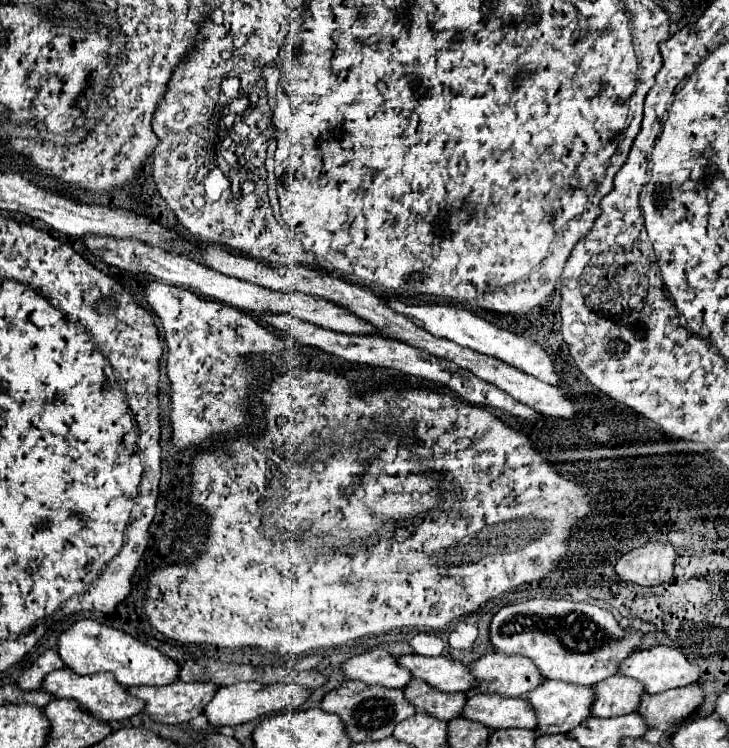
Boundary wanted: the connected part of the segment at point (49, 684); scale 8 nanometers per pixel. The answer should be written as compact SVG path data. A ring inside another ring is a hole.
M61 668L61 670L53 670L49 672L43 682L41 688L47 690L49 694L53 694L55 698L67 698L67 700L75 700L81 704L81 708L89 714L93 714L97 720L101 722L111 722L111 720L125 720L131 718L135 714L139 714L143 710L143 702L139 698L133 698L127 694L127 690L117 684L117 680L105 672L105 674L75 674L69 668Z

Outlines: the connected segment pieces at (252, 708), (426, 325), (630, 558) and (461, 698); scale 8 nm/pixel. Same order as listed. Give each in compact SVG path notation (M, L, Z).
M239 682L233 686L221 686L215 692L213 700L207 704L207 708L203 708L203 714L209 720L209 724L213 724L213 726L237 726L237 724L251 722L265 714L299 708L307 700L307 696L309 696L309 690L303 686L297 686L293 682L269 684L269 686L257 684L257 682Z
M385 300L389 302L389 308L393 308L395 312L401 312L403 316L407 316L409 320L413 320L419 328L427 330L429 334L433 336L439 336L439 338L447 338L447 340L453 340L455 344L461 344L461 346L467 346L467 348L473 348L475 352L481 352L481 354L487 354L487 356L495 356L547 384L553 384L553 386L561 386L561 380L559 376L555 374L553 370L553 362L551 358L545 354L545 350L527 340L527 338L521 338L509 330L503 330L503 328L497 328L493 326L491 322L475 316L473 312L469 310L463 310L463 308L455 308L455 306L409 306L409 304L403 304L401 300Z
M647 542L623 554L615 564L615 572L629 584L657 586L673 578L675 558L671 544Z
M419 678L409 680L409 684L403 688L403 694L405 694L405 700L409 700L419 712L427 712L445 722L451 718L457 718L467 700L467 696L461 692L455 692L455 694L437 692Z

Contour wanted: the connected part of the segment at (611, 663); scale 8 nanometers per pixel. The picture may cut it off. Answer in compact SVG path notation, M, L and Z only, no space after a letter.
M527 600L527 602L515 602L509 606L503 606L489 624L489 638L497 652L501 654L519 654L539 668L543 678L549 680L561 680L569 684L583 684L593 686L599 680L605 680L613 674L617 674L617 666L621 660L625 660L631 652L635 652L641 646L641 634L625 632L617 626L615 616L609 610L603 610L599 606L593 606L589 602L573 602L573 600Z

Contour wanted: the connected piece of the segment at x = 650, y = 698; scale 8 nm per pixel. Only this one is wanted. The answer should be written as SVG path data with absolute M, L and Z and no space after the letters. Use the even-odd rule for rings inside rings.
M697 684L667 690L661 694L645 694L641 696L637 714L643 716L649 728L669 730L673 724L681 724L687 716L691 716L703 702L703 690Z

